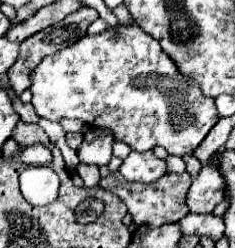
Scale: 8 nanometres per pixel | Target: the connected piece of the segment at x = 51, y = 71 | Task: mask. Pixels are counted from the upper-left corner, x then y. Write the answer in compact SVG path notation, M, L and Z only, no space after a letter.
M109 26L101 34L81 38L61 52L45 56L39 66L31 70L31 92L31 104L39 116L55 122L61 118L79 118L89 126L107 128L117 140L123 140L137 152L163 146L169 154L193 154L219 120L213 98L203 96L191 80L185 80L185 76L177 72L173 60L169 60L169 56L161 50L159 42L145 34L139 26Z

